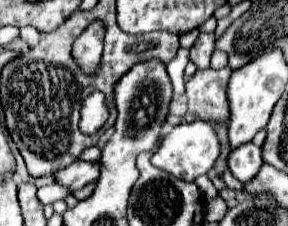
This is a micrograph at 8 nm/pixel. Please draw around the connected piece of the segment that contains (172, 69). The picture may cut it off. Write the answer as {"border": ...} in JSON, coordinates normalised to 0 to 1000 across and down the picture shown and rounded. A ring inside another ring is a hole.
{"border":[[[625,212],[618,221],[618,248],[576,292],[583,336],[597,354],[597,381],[604,381],[604,434],[639,407],[639,354],[632,354],[632,336],[639,336],[639,292],[646,283],[653,283],[653,221],[646,212]]]}

